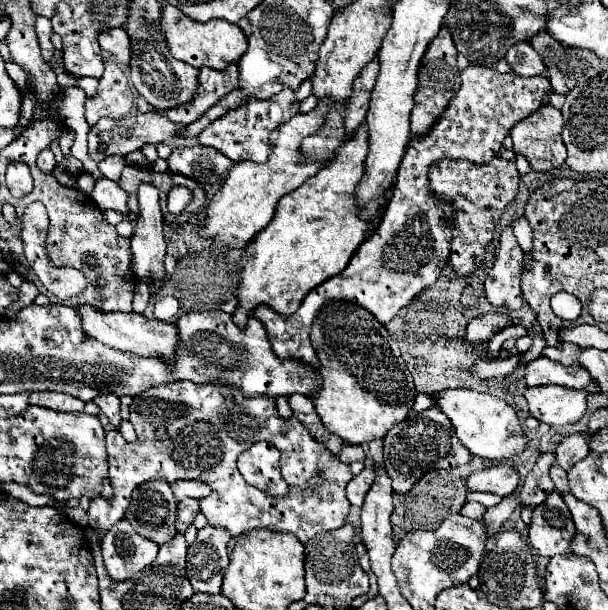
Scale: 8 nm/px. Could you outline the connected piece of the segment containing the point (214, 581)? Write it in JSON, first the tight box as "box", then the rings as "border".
{"box":[187,526,229,594],"border":[[[205,526],[197,532],[195,542],[187,548],[187,578],[197,592],[219,594],[221,574],[229,562],[227,530]]]}

